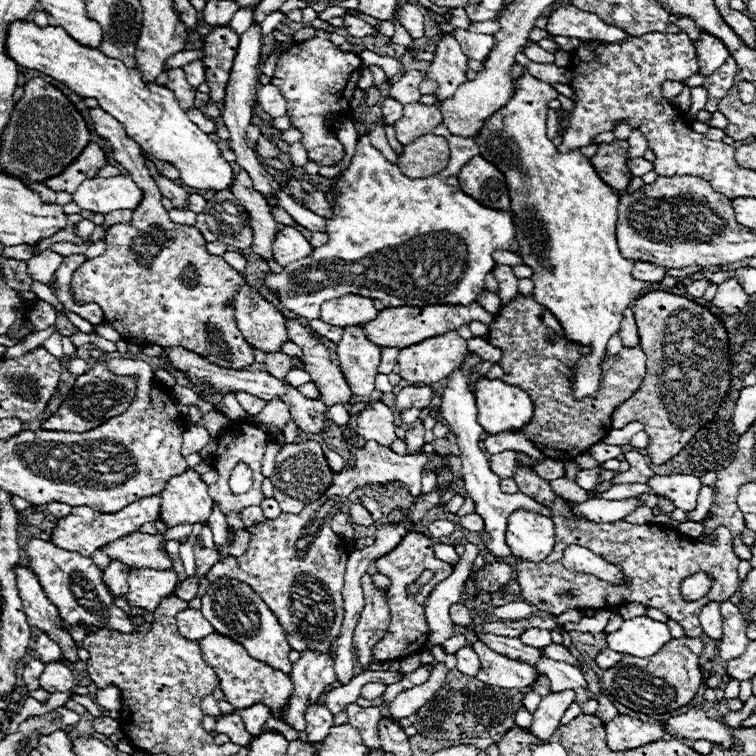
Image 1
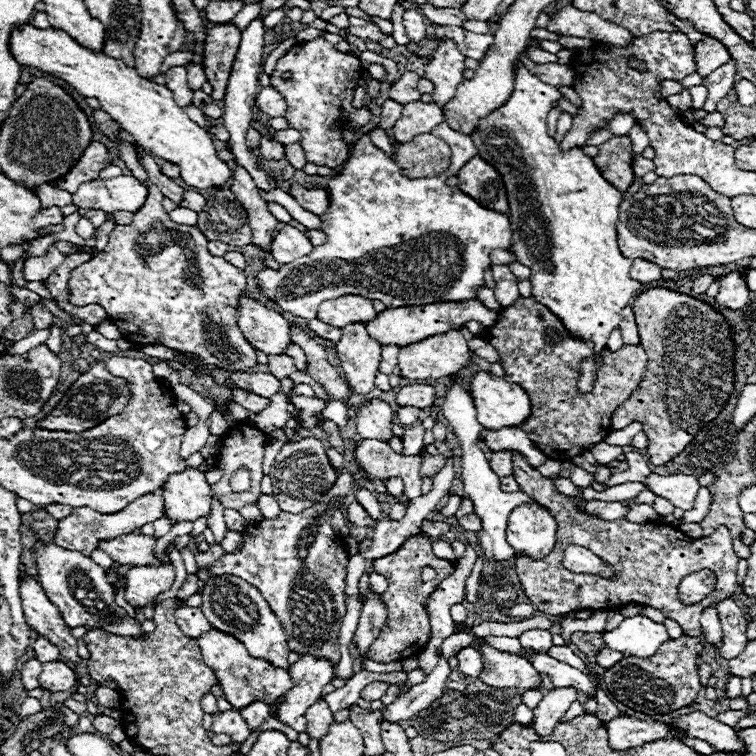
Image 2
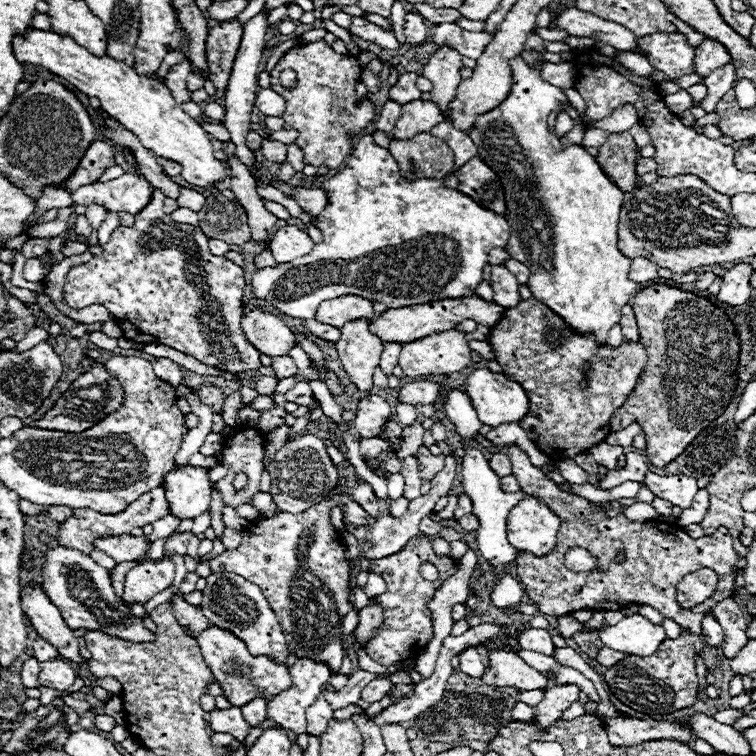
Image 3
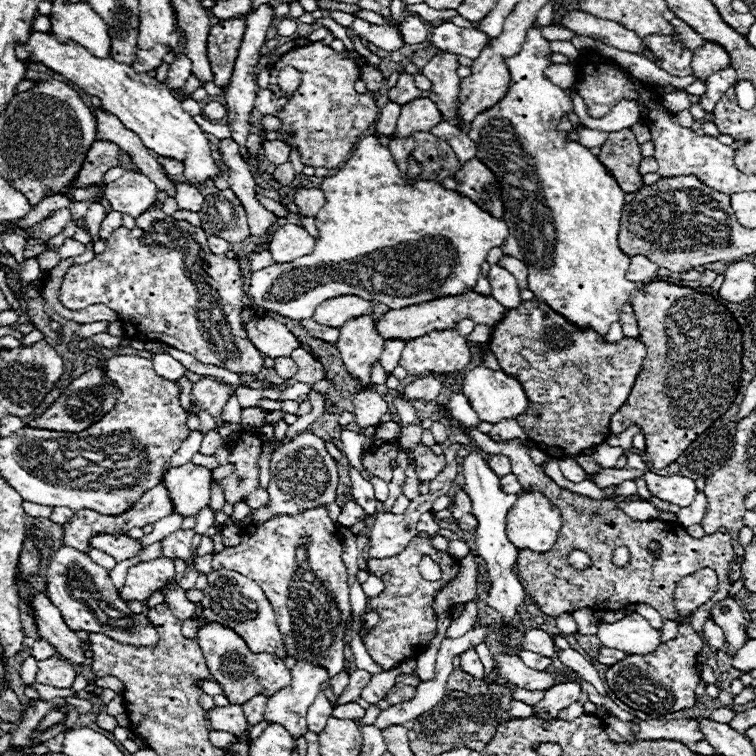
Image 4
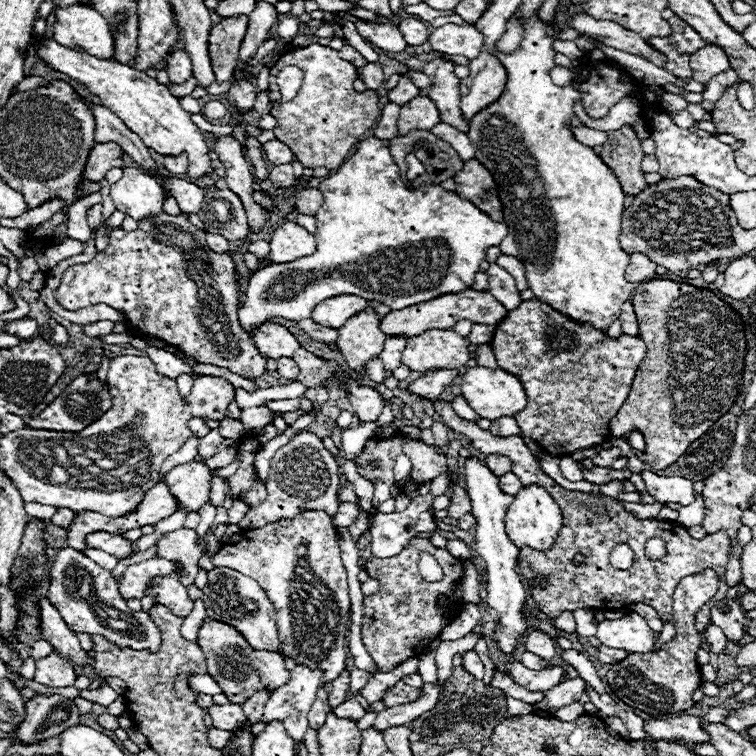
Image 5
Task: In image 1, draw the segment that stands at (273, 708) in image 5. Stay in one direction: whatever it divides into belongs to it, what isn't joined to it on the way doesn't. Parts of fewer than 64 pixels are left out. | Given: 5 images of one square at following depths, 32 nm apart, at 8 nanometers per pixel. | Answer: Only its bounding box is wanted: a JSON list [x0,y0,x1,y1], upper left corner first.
[282,652,336,732]

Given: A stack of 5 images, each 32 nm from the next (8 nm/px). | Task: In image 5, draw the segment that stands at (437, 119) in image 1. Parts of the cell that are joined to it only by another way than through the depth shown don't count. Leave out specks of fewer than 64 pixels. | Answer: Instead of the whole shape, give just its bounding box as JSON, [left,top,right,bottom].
[398,96,440,136]

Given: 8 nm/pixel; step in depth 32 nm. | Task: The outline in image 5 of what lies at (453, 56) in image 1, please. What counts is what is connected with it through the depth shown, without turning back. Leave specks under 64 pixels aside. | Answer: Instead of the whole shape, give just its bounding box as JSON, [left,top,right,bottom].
[422,58,468,132]

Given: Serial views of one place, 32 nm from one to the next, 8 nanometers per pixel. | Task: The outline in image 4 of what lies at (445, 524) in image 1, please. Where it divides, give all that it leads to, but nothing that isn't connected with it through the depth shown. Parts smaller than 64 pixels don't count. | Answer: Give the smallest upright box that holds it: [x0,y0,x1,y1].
[418,514,440,536]

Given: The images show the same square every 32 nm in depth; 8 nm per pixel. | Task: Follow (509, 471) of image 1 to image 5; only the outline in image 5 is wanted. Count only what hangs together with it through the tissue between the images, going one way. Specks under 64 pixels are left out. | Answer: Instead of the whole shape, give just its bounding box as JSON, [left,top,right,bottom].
[484,454,510,476]

